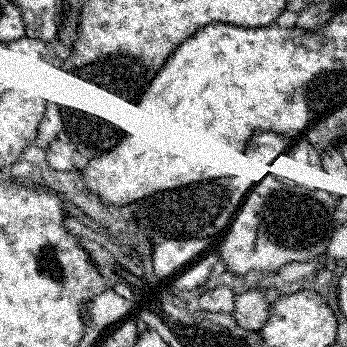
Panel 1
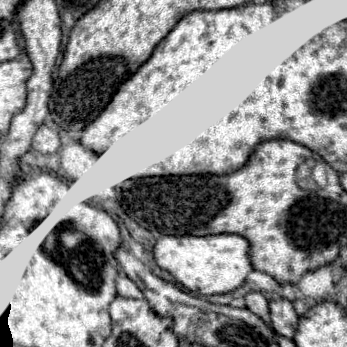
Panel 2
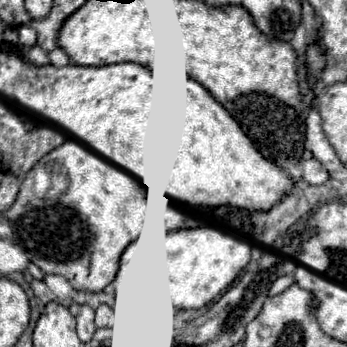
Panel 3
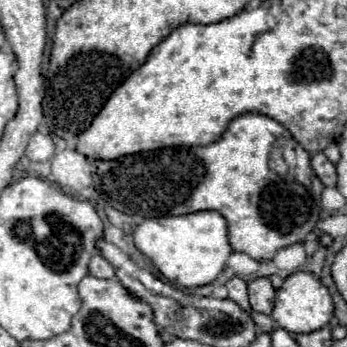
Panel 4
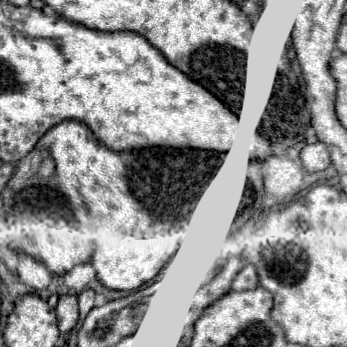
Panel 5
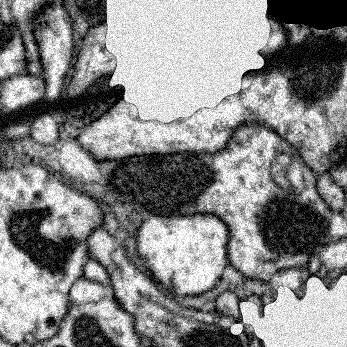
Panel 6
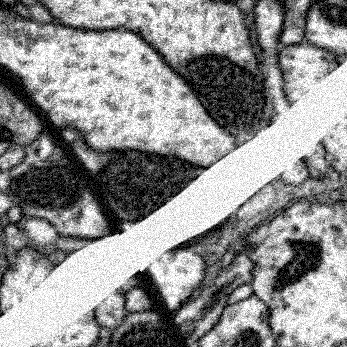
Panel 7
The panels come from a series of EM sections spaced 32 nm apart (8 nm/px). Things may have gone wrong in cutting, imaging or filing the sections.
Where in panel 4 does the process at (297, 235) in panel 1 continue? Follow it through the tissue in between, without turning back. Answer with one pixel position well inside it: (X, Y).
(265, 211)

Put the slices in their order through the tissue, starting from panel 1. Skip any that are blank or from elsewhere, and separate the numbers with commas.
1, 3, 7, 6, 2, 4, 5

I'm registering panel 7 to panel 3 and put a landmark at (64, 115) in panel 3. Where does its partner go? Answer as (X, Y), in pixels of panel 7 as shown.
(55, 74)

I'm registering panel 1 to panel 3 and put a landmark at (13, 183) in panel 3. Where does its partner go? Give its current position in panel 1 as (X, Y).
(329, 160)

